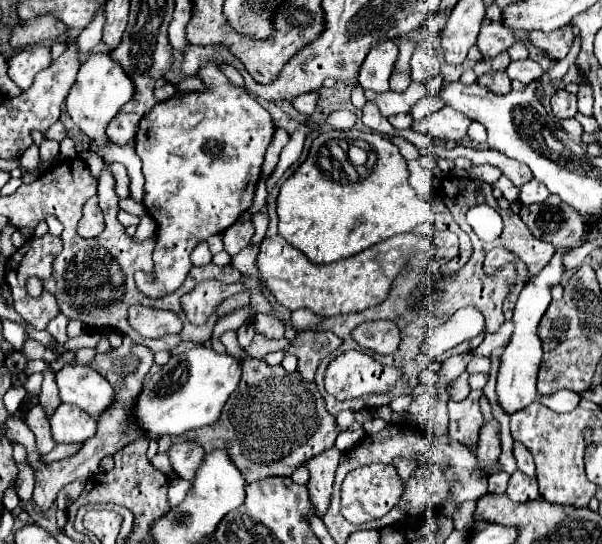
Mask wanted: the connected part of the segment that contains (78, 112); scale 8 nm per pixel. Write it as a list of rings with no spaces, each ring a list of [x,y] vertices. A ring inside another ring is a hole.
[[[107,53],[89,55],[89,59],[81,65],[75,85],[67,95],[67,109],[75,125],[85,131],[95,141],[105,141],[105,127],[117,115],[117,111],[131,99],[131,79],[115,65]]]

